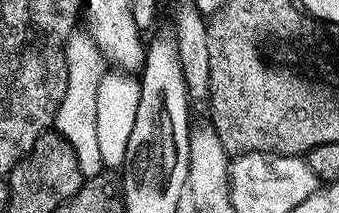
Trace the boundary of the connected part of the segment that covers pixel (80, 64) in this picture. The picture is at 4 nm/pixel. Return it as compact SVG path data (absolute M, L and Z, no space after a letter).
M76 30L67 39L67 89L53 113L53 128L64 136L76 154L79 168L84 177L102 171L103 159L101 146L97 146L97 128L95 126L95 103L97 102L97 86L105 71L103 55L95 45L90 31Z

